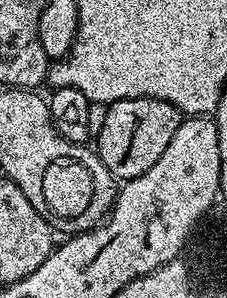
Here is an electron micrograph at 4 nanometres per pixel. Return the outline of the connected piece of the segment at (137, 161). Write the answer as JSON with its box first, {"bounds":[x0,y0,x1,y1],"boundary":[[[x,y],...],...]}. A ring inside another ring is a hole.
{"bounds":[96,98,184,182],"boundary":[[[128,98],[110,105],[104,117],[104,126],[96,138],[96,151],[102,165],[114,176],[115,181],[125,182],[144,174],[156,158],[164,154],[168,142],[182,125],[184,116],[176,106],[156,98]]]}

